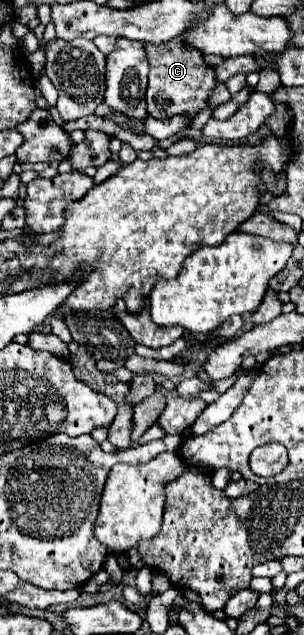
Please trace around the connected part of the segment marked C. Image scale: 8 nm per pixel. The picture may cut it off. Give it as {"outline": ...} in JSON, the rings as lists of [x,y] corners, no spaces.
{"outline":[[[183,34],[171,38],[171,42],[147,44],[149,56],[149,86],[147,86],[147,114],[153,118],[165,118],[175,114],[195,116],[205,108],[207,92],[217,84],[215,70],[205,64],[203,54],[183,42]]]}

